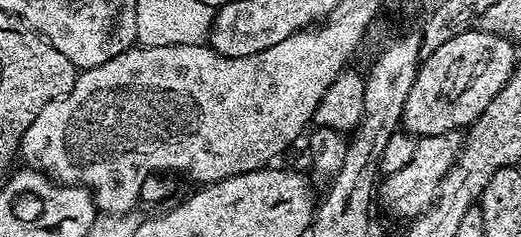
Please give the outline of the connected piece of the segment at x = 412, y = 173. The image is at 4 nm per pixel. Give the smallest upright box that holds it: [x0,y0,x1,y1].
[377,132,460,218]

